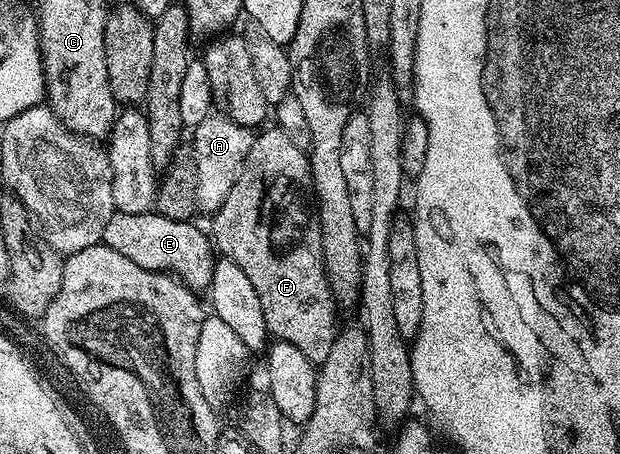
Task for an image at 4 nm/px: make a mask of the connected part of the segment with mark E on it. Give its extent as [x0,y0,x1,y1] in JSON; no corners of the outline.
[102,210,217,293]

